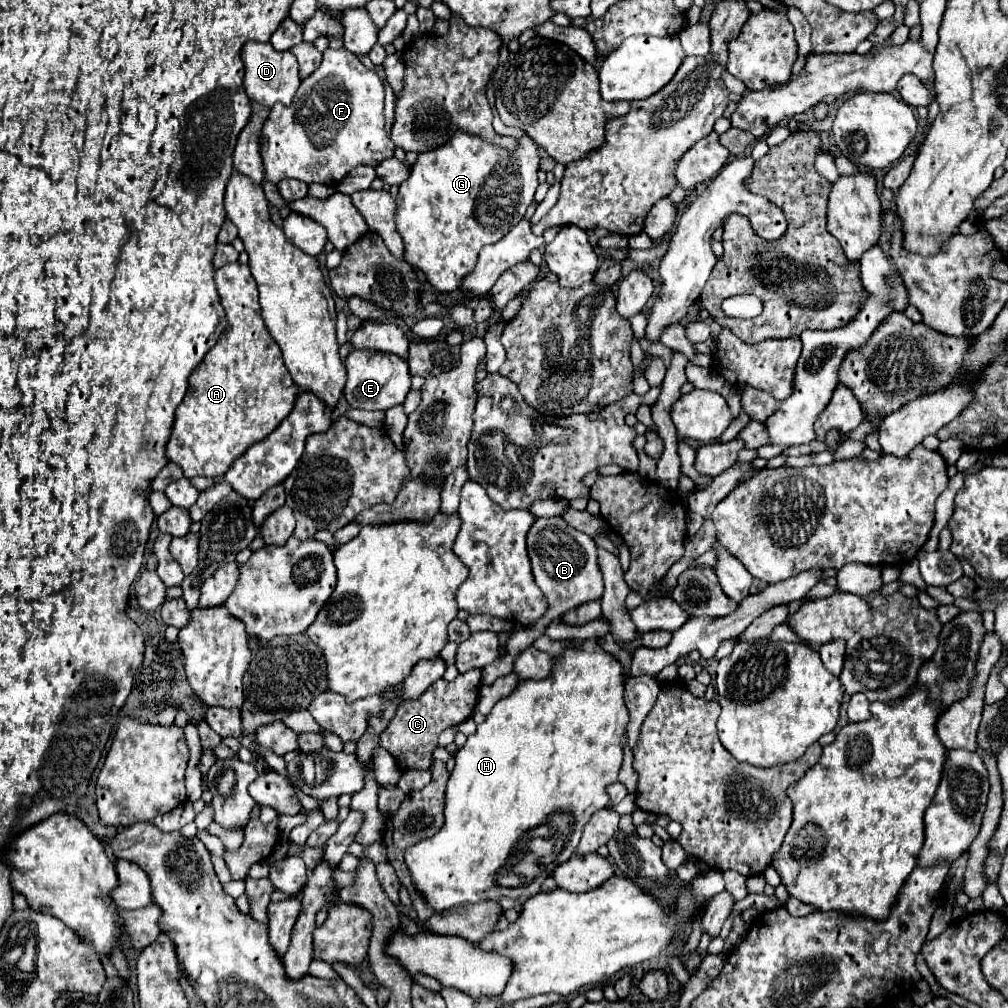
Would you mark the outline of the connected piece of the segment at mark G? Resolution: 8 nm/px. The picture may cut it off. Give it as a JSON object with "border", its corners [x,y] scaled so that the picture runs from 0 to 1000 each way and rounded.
{"border":[[[452,132],[442,144],[438,144],[437,148],[431,148],[427,152],[419,152],[415,154],[415,160],[409,164],[409,170],[407,170],[407,176],[397,184],[397,189],[395,189],[395,195],[393,195],[393,229],[397,231],[399,235],[399,241],[401,241],[401,259],[407,261],[409,265],[415,265],[425,281],[433,287],[433,289],[438,289],[438,291],[444,291],[444,289],[450,289],[458,283],[458,277],[462,275],[462,271],[466,271],[472,261],[474,261],[474,251],[476,247],[482,243],[482,241],[492,241],[496,239],[510,223],[514,223],[514,219],[518,219],[520,211],[522,211],[522,205],[530,199],[530,191],[532,191],[532,186],[534,186],[534,170],[536,166],[536,156],[534,156],[534,144],[526,138],[526,136],[518,136],[516,138],[516,146],[510,150],[510,152],[504,152],[502,148],[496,148],[496,146],[490,146],[482,140],[478,140],[476,136],[470,136],[470,134],[464,134],[464,132]]]}

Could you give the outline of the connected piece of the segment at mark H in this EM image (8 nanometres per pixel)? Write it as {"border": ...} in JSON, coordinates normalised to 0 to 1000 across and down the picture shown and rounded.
{"border":[[[589,632],[589,634],[569,634],[565,636],[563,640],[563,646],[567,648],[558,648],[554,652],[550,652],[550,660],[548,660],[548,666],[546,666],[546,672],[542,672],[540,676],[516,676],[512,680],[512,684],[504,689],[504,691],[498,691],[490,701],[488,705],[482,709],[480,717],[476,717],[472,721],[472,727],[464,729],[460,741],[450,749],[452,753],[452,761],[444,773],[444,781],[442,781],[442,803],[440,803],[440,809],[442,809],[442,814],[440,814],[440,820],[427,832],[421,832],[413,838],[409,838],[407,842],[403,842],[403,858],[407,862],[407,868],[409,868],[409,874],[413,878],[413,882],[425,892],[425,896],[431,900],[431,904],[440,904],[440,902],[446,902],[448,898],[458,898],[458,896],[466,896],[466,894],[476,894],[476,892],[496,892],[498,888],[502,890],[510,890],[510,892],[522,892],[526,890],[524,886],[518,886],[516,882],[504,882],[504,880],[498,880],[494,878],[494,864],[500,860],[500,856],[504,854],[514,830],[524,824],[524,822],[530,822],[532,818],[536,816],[542,816],[546,813],[546,809],[550,807],[550,803],[565,803],[569,813],[571,813],[571,826],[577,824],[577,820],[581,818],[581,814],[587,811],[589,805],[593,803],[599,803],[603,799],[603,787],[601,787],[601,781],[605,777],[611,777],[613,775],[613,765],[615,765],[615,759],[617,759],[617,751],[619,751],[619,745],[617,745],[617,731],[621,729],[621,719],[625,715],[625,707],[619,699],[619,662],[617,658],[603,646],[597,644],[595,640],[595,634]]]}

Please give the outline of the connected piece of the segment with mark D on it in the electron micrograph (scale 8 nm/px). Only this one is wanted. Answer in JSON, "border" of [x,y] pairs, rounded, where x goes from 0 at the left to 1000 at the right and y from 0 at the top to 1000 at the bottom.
{"border":[[[244,43],[240,47],[240,61],[244,66],[242,72],[242,90],[248,96],[248,100],[256,102],[256,104],[264,104],[270,106],[272,102],[280,102],[280,104],[288,104],[296,86],[298,86],[298,76],[296,76],[296,63],[294,57],[284,51],[284,53],[276,53],[272,51],[272,47],[268,43]]]}

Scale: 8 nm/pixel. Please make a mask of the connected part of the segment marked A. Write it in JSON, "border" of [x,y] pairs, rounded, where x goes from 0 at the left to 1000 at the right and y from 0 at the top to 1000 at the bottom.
{"border":[[[238,261],[222,263],[220,267],[214,267],[212,279],[218,293],[218,301],[224,309],[226,326],[220,330],[218,338],[204,350],[196,366],[192,366],[187,390],[179,400],[179,404],[175,406],[175,418],[165,441],[167,457],[173,457],[183,467],[185,475],[192,475],[196,471],[218,475],[248,441],[256,439],[260,434],[264,434],[278,422],[278,418],[290,408],[292,396],[298,390],[298,386],[288,376],[286,366],[282,364],[276,340],[268,334],[260,318],[254,279],[246,263]]]}

